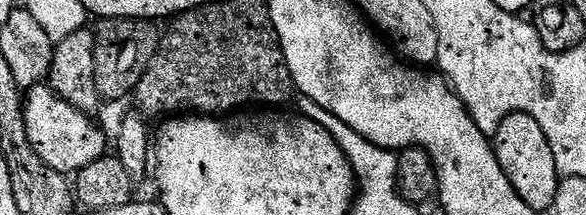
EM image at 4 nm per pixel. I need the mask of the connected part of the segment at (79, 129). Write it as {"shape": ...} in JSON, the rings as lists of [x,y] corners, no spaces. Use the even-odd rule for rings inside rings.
{"shape":[[[45,83],[38,84],[25,93],[23,112],[28,142],[32,142],[32,150],[36,150],[36,154],[40,154],[40,158],[44,158],[52,170],[77,174],[84,166],[107,155],[106,136],[90,121],[93,119],[61,100],[53,88]]]}

